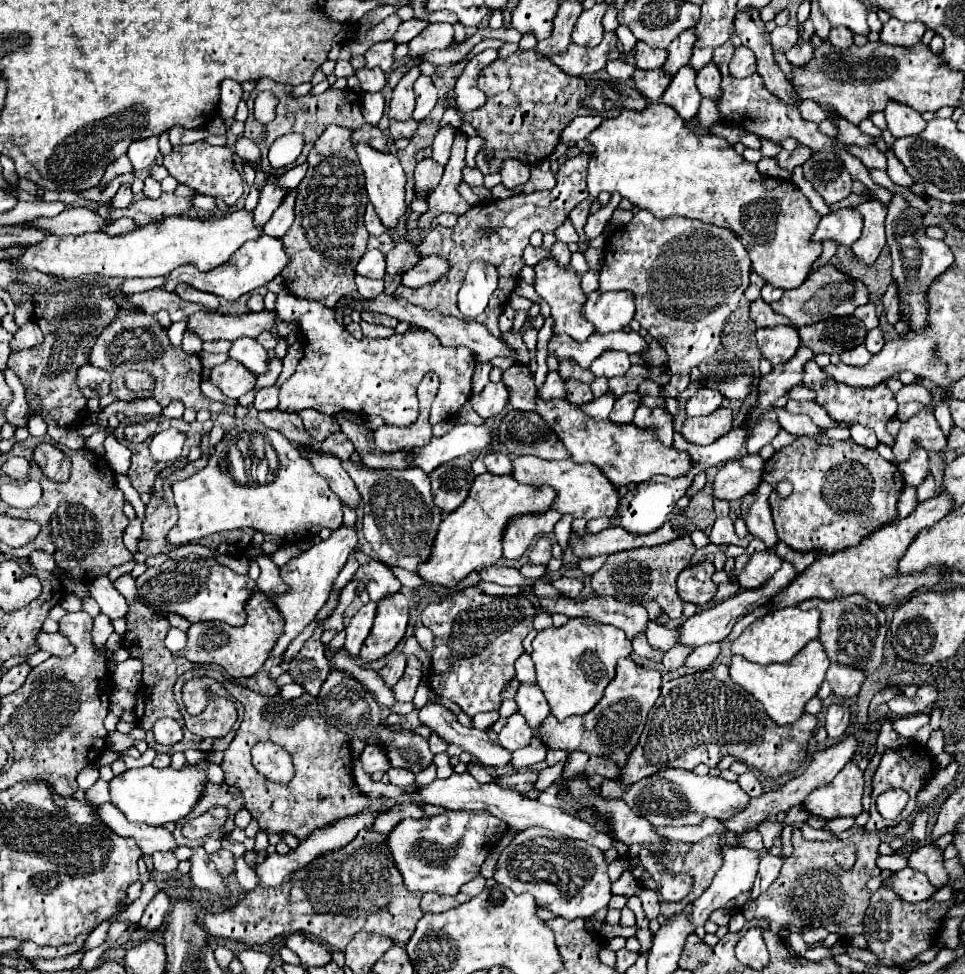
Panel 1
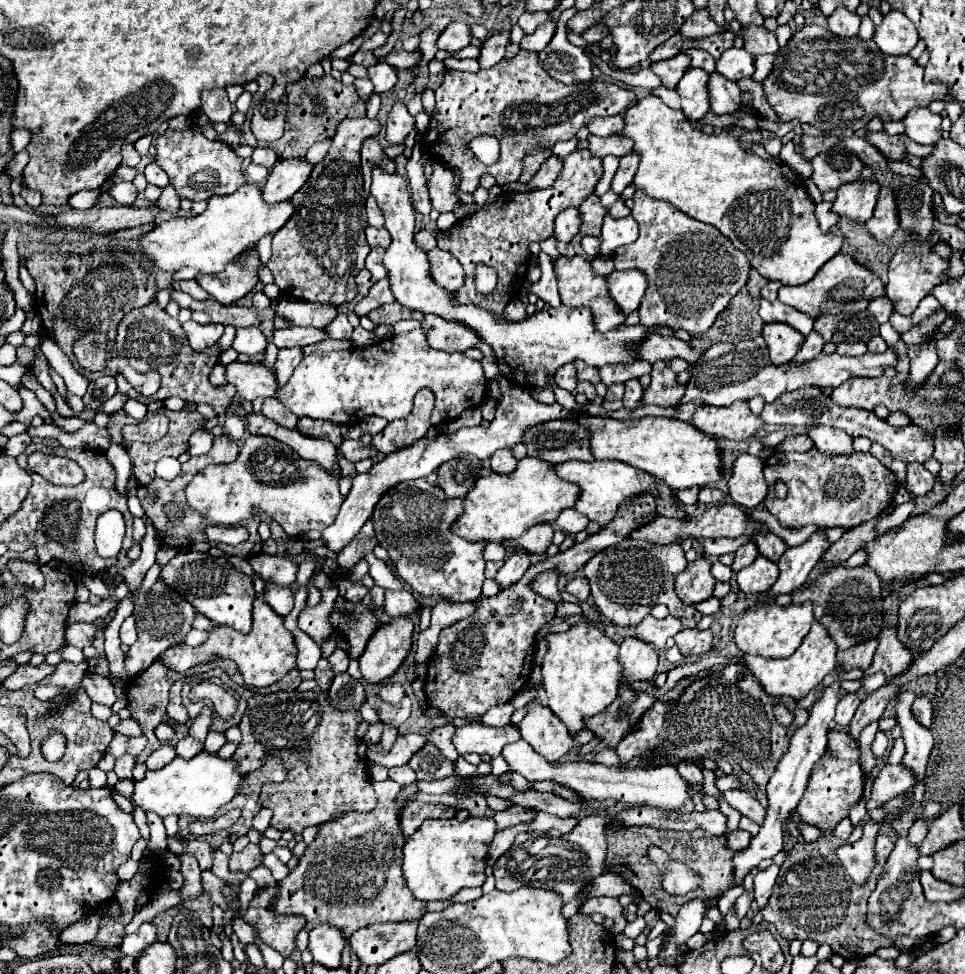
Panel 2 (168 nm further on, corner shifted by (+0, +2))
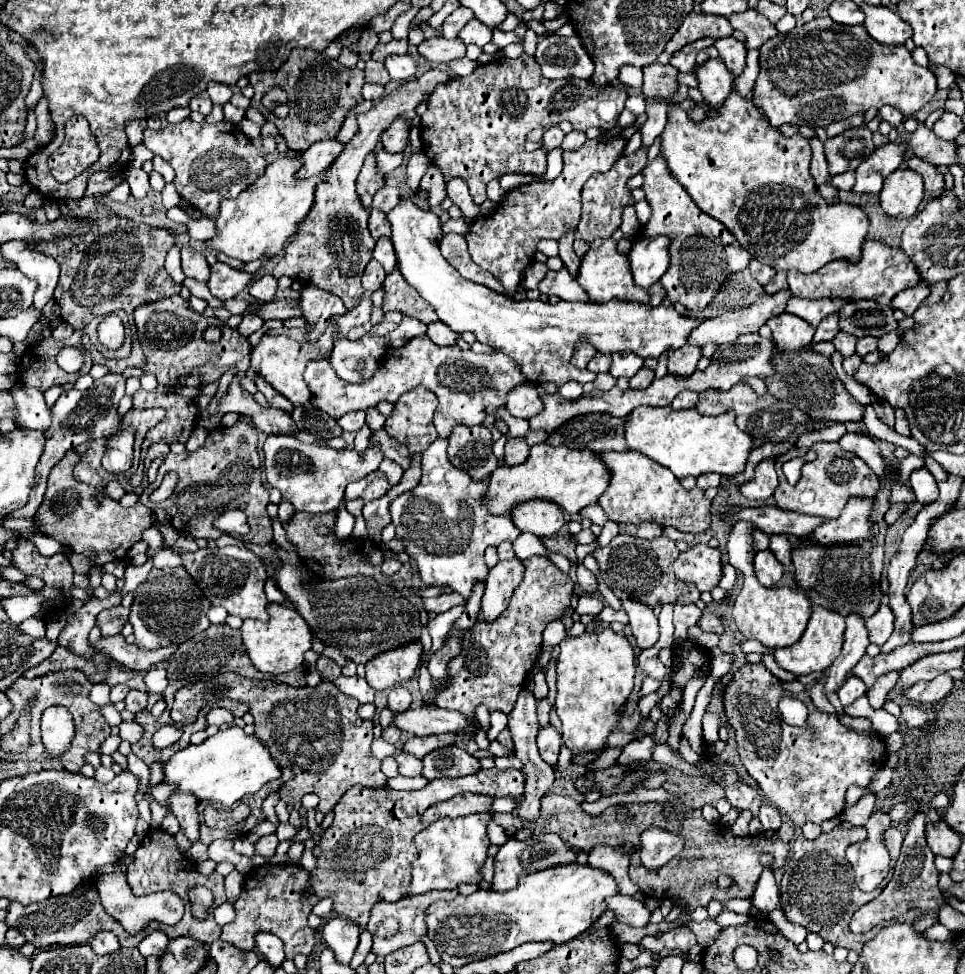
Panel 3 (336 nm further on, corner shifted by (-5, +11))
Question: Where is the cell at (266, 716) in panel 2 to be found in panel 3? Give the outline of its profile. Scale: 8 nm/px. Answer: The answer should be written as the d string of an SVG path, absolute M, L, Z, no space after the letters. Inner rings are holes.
M223 672L213 682L185 686L189 724L197 720L205 704L219 700L219 696L247 702L255 718L255 736L267 746L279 766L295 772L295 778L279 790L285 804L301 802L305 794L317 794L321 798L319 812L327 814L353 786L385 786L387 776L381 772L381 762L371 754L373 720L359 718L359 702L343 694L335 684L323 680L315 688L291 688L271 680L249 680L235 672Z

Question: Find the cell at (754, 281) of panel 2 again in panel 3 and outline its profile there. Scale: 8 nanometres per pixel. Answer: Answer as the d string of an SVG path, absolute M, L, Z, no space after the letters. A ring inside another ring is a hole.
M751 260L751 262L749 262L749 270L751 270L753 278L755 278L761 286L765 286L765 284L775 276L775 270L773 270L771 266L765 266L765 264L757 262L757 260Z

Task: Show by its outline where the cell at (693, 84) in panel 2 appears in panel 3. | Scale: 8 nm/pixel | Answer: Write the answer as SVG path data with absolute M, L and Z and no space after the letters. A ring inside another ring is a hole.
M715 58L715 60L707 60L703 66L699 66L697 80L699 80L699 90L703 94L703 100L709 106L717 108L731 94L735 76L727 70L727 66L721 58Z

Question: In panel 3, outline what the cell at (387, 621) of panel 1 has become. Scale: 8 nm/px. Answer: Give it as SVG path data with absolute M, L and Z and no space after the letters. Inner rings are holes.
M421 642L407 644L393 652L385 652L367 664L365 680L373 690L391 690L415 676L421 656Z

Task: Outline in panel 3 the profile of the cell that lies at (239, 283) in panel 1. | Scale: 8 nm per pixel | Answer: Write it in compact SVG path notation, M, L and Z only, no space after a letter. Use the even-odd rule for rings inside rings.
M215 262L211 266L211 276L209 276L209 292L219 298L219 300L229 300L235 298L237 292L241 292L249 282L251 282L251 274L247 272L239 272L223 262Z

